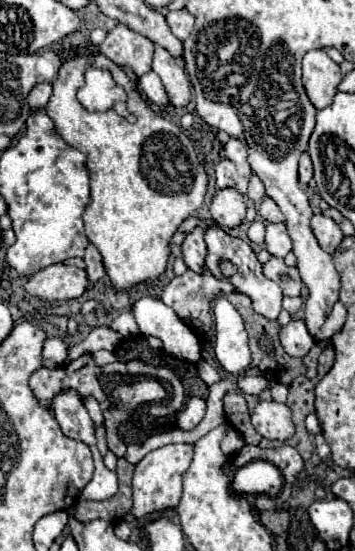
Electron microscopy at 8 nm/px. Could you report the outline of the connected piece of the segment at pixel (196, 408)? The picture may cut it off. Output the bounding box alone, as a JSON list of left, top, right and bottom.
[178,397,206,431]

